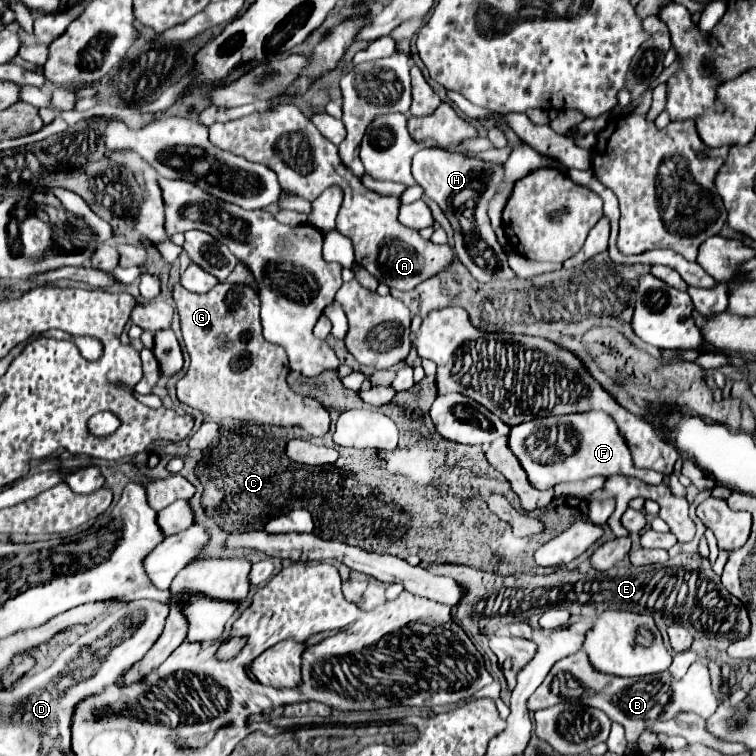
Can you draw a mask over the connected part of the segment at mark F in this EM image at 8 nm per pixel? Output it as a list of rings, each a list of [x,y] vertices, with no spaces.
[[[582,412],[582,414],[536,418],[526,424],[514,426],[510,430],[508,444],[512,452],[518,456],[520,464],[524,466],[530,484],[538,490],[548,490],[562,480],[586,480],[590,476],[612,476],[612,474],[638,478],[651,485],[662,482],[662,474],[634,466],[626,440],[622,438],[614,418],[610,418],[610,414],[606,412]]]

